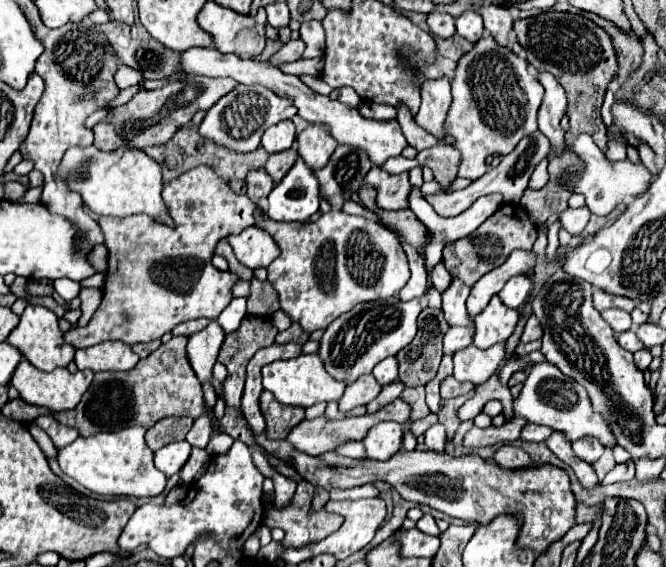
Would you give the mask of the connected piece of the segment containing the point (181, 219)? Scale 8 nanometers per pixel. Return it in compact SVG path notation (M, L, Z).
M200 165L192 171L186 171L182 177L170 181L162 199L172 217L172 225L160 223L150 215L130 215L130 217L100 217L98 223L104 233L104 245L108 249L108 271L104 283L102 303L92 315L90 323L82 329L70 329L64 333L64 341L76 349L90 347L108 339L120 339L128 345L148 343L160 339L164 333L170 333L178 323L206 317L218 317L224 307L232 301L230 287L238 281L238 277L230 271L218 271L212 265L214 245L228 237L230 233L240 233L242 229L254 225L254 209L256 203L248 201L246 195L234 193L226 181L222 181L210 167Z

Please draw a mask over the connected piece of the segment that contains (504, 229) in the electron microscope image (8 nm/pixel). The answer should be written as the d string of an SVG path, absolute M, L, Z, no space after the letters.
M504 203L472 235L462 237L454 243L446 243L446 247L444 247L444 265L452 273L452 277L458 277L464 285L472 287L488 271L500 267L514 249L532 249L536 237L538 237L538 229L530 221L528 213L520 205L512 207L512 205Z

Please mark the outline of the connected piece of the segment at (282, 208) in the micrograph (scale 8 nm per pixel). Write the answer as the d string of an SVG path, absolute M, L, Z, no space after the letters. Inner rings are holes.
M298 157L294 167L268 195L268 217L274 221L308 221L318 207L318 179L302 157Z

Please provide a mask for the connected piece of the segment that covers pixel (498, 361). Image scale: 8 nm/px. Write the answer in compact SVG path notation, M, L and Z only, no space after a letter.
M496 343L490 349L478 349L476 345L470 345L454 353L454 377L458 381L470 381L474 385L480 385L486 383L500 369L500 365L518 357L520 355L512 351L506 359L506 343Z

